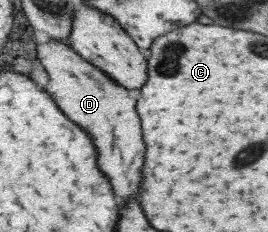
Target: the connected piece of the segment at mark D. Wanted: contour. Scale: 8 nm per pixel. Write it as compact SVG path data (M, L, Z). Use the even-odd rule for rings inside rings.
M49 39L48 42L37 43L36 49L37 56L49 76L49 82L46 86L47 93L53 95L57 107L65 116L68 116L69 120L73 120L87 134L90 134L98 150L97 166L109 176L109 180L115 188L113 192L117 196L121 196L123 202L129 196L137 196L137 192L139 192L137 188L139 188L139 182L141 182L141 166L143 166L145 144L143 144L143 136L141 136L141 120L135 112L135 98L130 98L129 91L124 86L118 85L118 82L110 79L110 76L86 61L72 45Z

